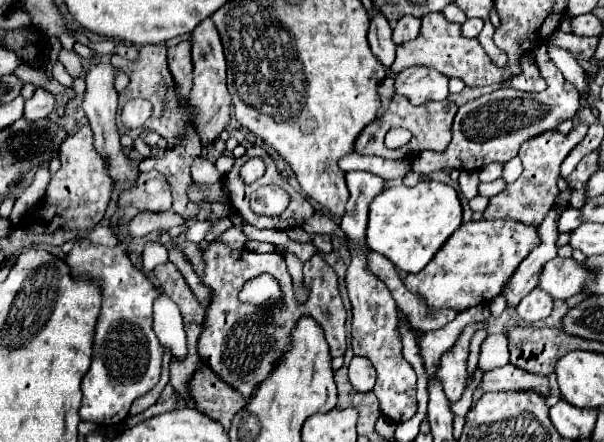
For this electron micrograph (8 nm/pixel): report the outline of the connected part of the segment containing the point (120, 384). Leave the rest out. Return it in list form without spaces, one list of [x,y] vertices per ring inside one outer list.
[[[80,242],[74,244],[66,262],[74,274],[100,278],[104,290],[102,312],[94,336],[92,366],[82,378],[80,418],[98,426],[116,426],[126,420],[132,402],[150,392],[160,380],[164,350],[152,330],[152,302],[160,294],[160,288],[132,266],[124,244],[106,248]]]

